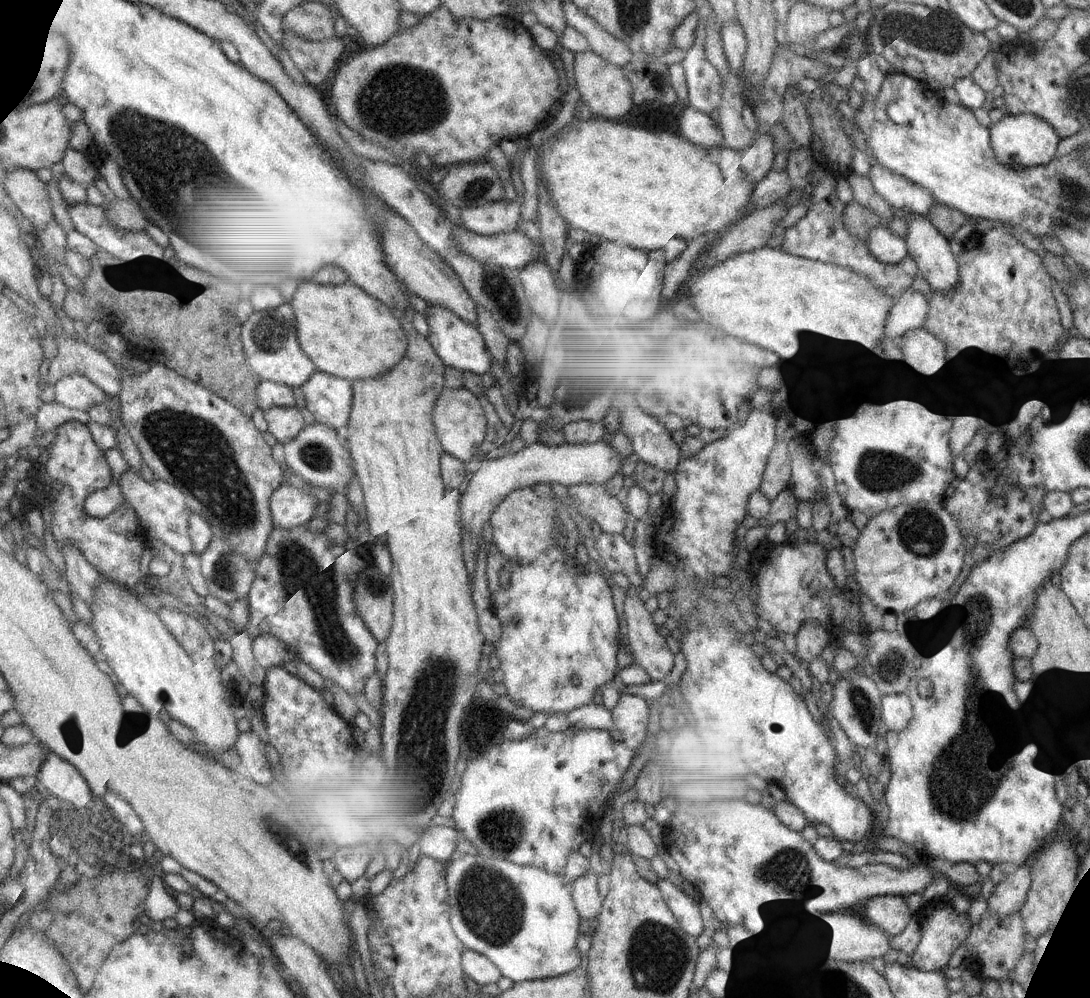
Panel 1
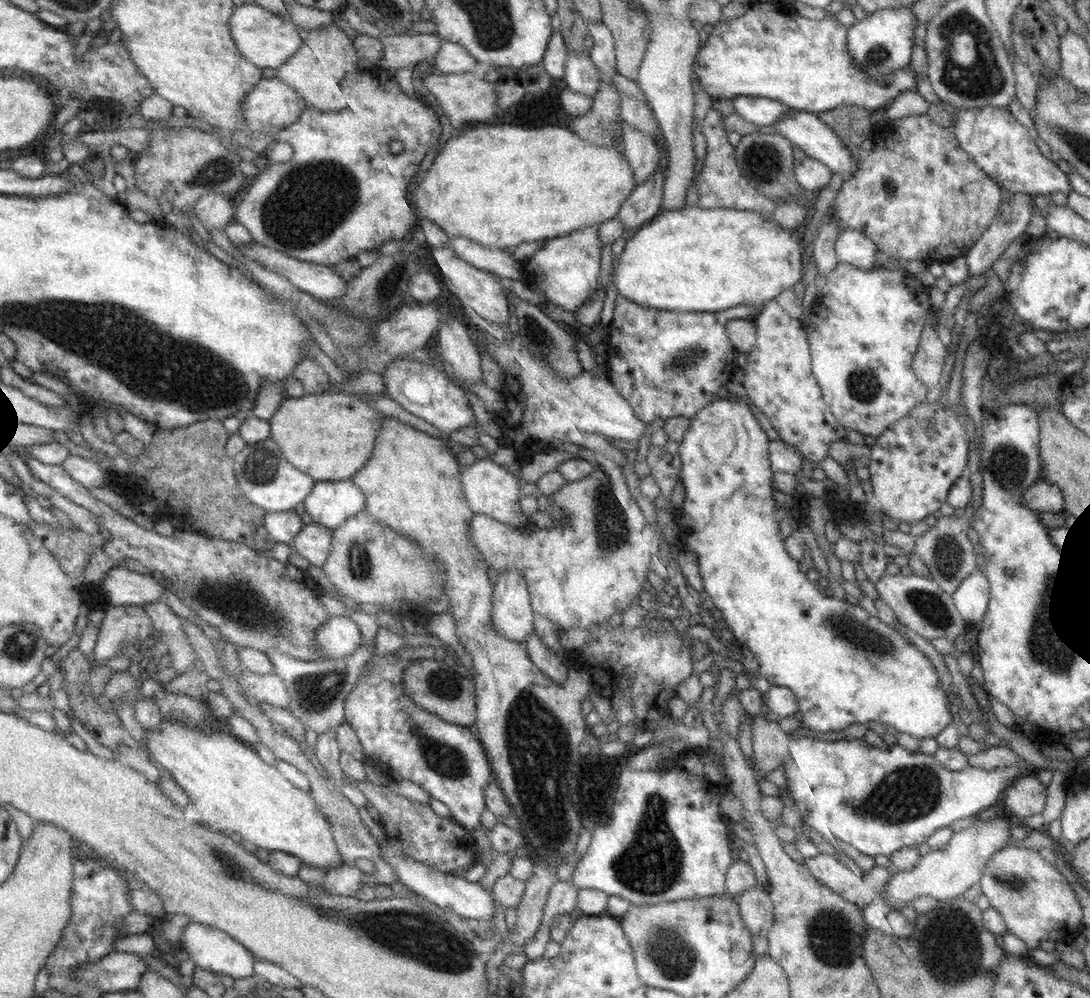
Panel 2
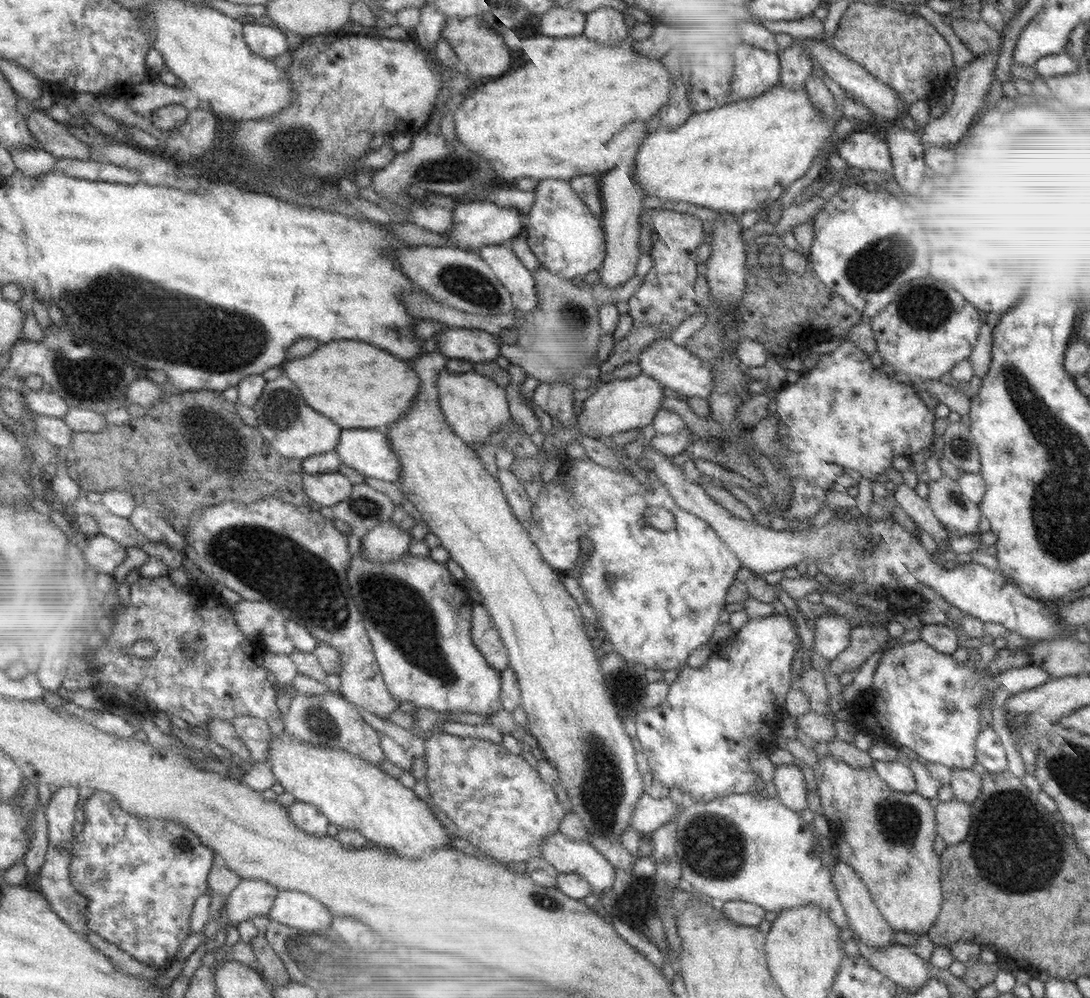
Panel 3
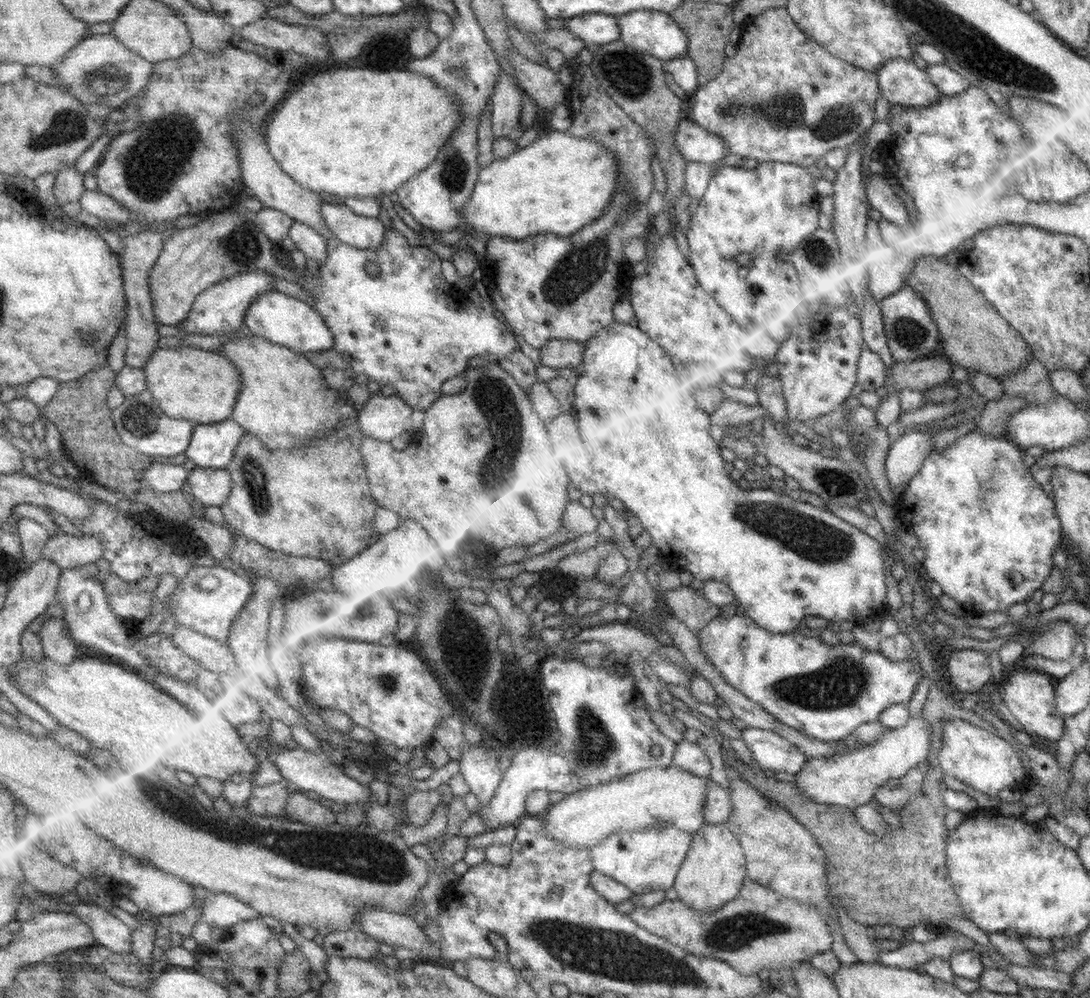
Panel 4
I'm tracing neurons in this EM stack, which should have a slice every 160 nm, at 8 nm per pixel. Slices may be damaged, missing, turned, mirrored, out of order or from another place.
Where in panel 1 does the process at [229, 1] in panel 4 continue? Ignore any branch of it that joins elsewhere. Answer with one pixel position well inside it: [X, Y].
[602, 43]

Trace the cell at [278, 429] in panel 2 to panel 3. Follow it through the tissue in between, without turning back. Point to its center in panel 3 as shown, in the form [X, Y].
[361, 387]

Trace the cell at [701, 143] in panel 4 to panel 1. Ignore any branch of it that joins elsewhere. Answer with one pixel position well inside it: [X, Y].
[924, 354]

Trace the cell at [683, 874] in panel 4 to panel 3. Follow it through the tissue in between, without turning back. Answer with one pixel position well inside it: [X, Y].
[804, 948]

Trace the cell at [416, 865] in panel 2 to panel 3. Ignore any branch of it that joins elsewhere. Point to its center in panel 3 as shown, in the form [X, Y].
[566, 856]

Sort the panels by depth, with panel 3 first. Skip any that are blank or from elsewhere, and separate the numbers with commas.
3, 1, 2, 4

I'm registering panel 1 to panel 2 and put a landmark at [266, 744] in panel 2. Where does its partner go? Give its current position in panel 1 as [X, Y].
[170, 594]

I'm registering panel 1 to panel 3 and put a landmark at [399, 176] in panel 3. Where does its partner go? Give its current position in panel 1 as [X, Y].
[489, 174]

